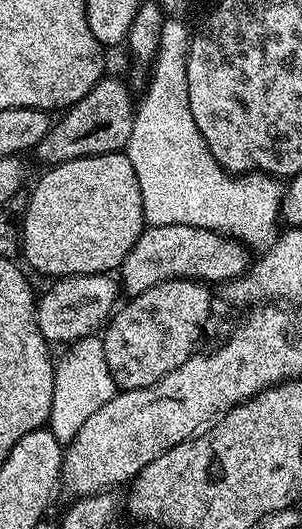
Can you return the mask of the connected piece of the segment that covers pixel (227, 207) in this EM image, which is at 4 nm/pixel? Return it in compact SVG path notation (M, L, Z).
M168 18L164 22L164 26L160 30L160 46L156 50L154 64L150 67L148 79L144 84L146 93L140 96L136 104L134 125L132 126L132 138L128 138L128 142L124 149L126 156L132 162L132 170L136 170L136 178L140 182L140 198L144 198L144 218L146 219L147 225L172 226L173 224L179 224L180 226L211 228L213 232L224 232L226 235L242 241L243 244L249 246L251 249L265 249L280 232L278 224L280 225L280 221L282 220L282 197L284 195L283 181L277 176L270 175L268 172L253 171L245 174L231 174L227 172L226 169L220 167L216 162L216 158L212 158L212 154L208 150L208 146L204 142L204 138L200 134L196 122L192 118L192 110L188 106L188 70L186 67L188 66L188 50L190 49L191 35L192 28L189 28L189 26L182 21L182 18Z

